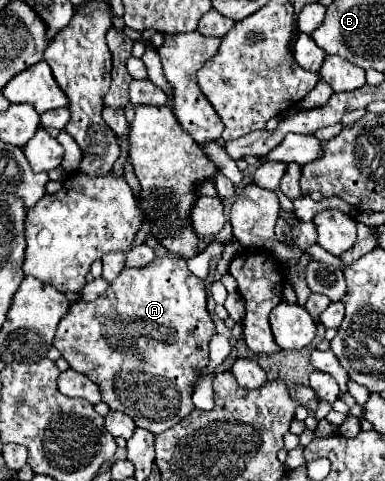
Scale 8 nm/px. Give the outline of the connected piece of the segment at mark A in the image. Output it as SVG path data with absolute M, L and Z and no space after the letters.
M157 257L139 269L125 267L111 283L105 297L99 297L93 303L81 301L69 307L69 313L57 327L53 345L71 369L81 369L83 375L101 387L103 401L111 409L127 413L137 427L159 435L193 411L193 381L209 363L209 339L215 333L215 325L205 309L205 297L203 279L195 277L187 269L185 259Z

